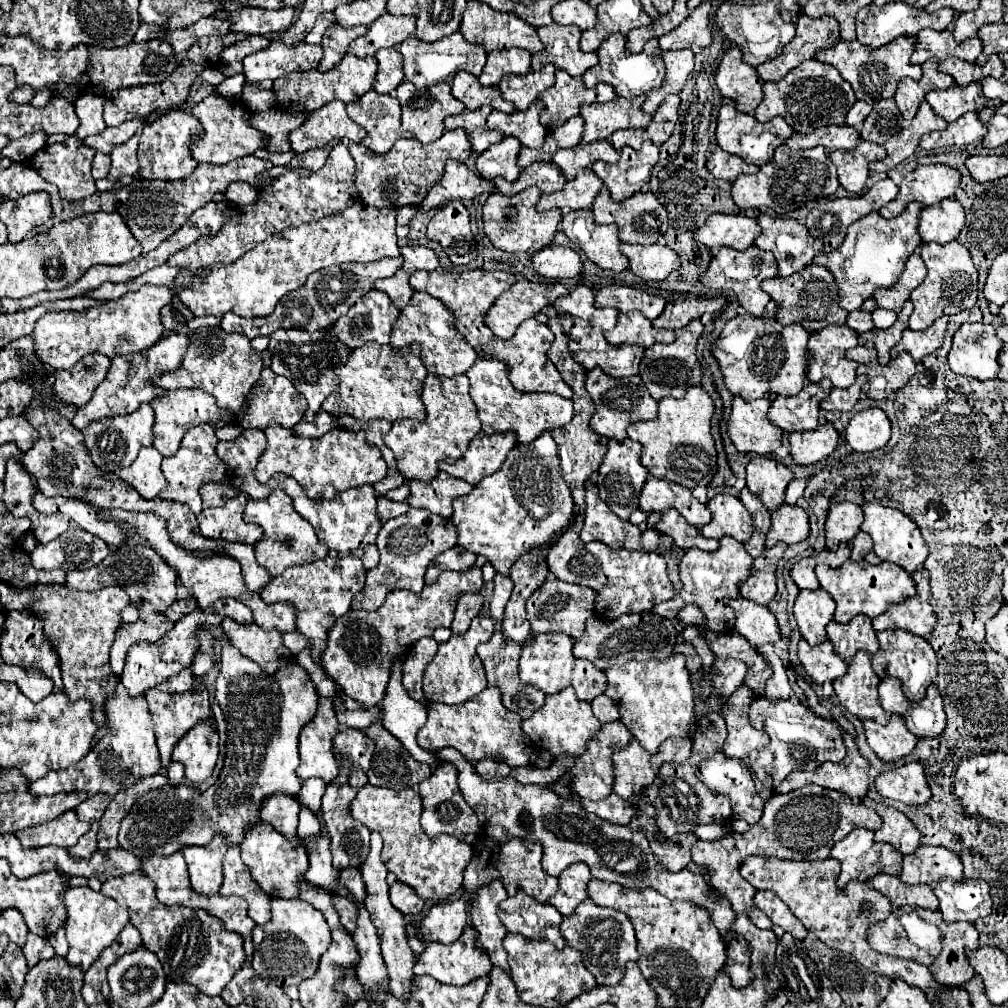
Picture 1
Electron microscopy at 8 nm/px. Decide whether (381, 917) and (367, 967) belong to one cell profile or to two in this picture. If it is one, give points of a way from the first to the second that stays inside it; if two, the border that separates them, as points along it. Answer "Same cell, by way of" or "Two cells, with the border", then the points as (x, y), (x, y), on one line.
Two cells, with the border (364, 901), (370, 915), (370, 920), (378, 933), (382, 958), (386, 963), (389, 978), (387, 983)

